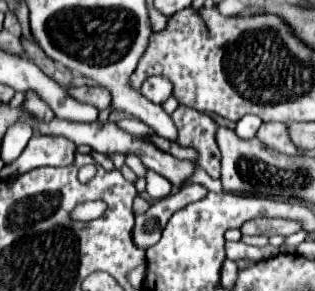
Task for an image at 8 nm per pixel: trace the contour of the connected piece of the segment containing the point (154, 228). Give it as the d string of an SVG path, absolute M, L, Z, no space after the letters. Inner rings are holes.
M189 184L185 188L181 188L177 194L171 194L167 198L157 200L145 214L135 218L135 228L133 228L133 240L139 248L147 250L149 246L153 246L159 236L161 230L165 228L169 216L181 208L185 208L191 202L201 200L209 190L203 184Z

